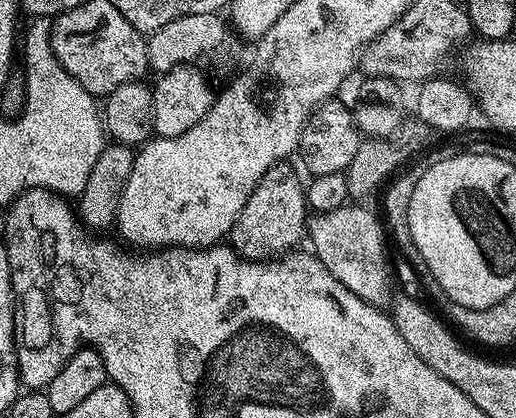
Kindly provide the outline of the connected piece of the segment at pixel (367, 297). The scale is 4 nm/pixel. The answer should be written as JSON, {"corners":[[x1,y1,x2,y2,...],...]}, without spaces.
{"corners":[[346,204,326,214,313,214,307,222,307,242,313,245,312,253,343,288,375,307,385,308,391,302,389,262,385,259,387,230,382,219,378,215,377,218,365,204]]}

